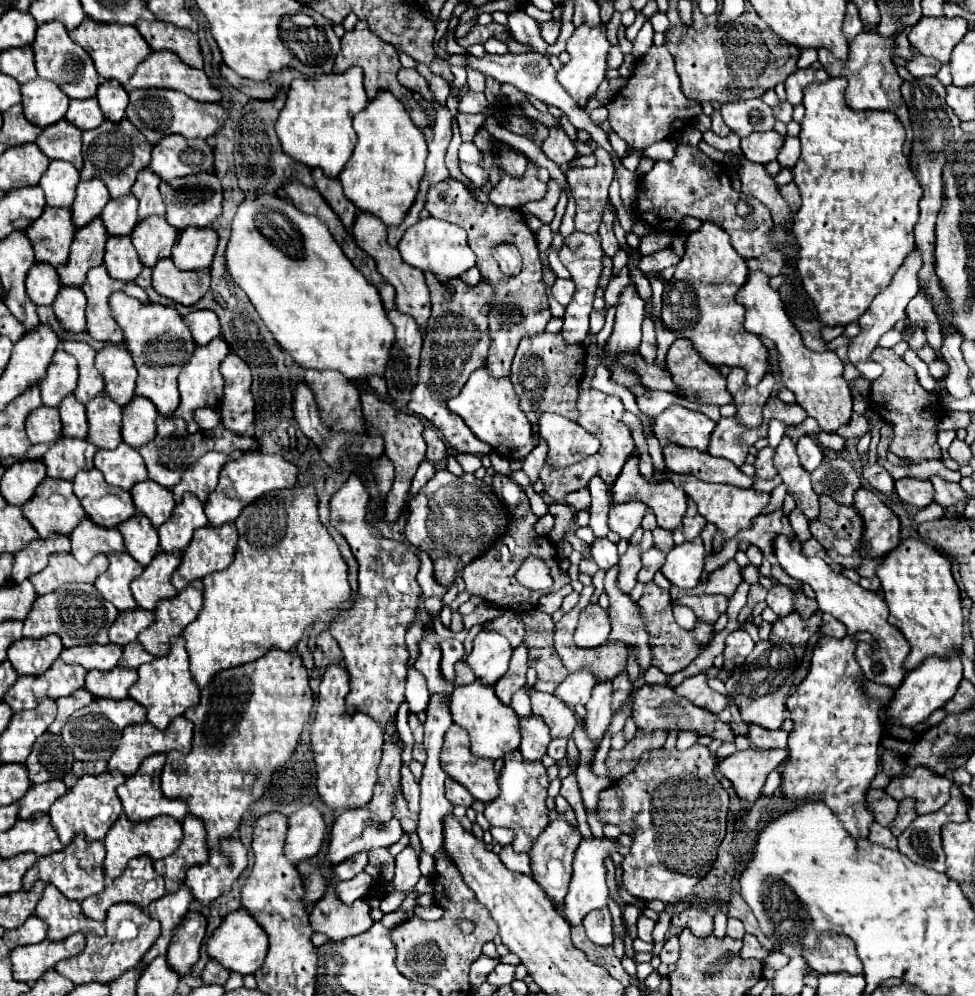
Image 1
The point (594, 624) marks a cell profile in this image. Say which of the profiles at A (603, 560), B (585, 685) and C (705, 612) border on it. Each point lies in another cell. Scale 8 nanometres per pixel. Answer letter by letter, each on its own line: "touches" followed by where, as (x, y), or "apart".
A: apart
B: apart
C: apart

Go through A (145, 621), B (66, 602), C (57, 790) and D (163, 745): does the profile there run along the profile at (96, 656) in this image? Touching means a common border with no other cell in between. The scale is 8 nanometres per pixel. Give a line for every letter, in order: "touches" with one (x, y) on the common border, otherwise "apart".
A: touches (115, 643)
B: touches (86, 644)
C: apart
D: apart

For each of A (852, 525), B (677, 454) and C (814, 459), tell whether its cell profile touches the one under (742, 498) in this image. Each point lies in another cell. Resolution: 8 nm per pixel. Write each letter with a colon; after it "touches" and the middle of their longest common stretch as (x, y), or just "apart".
A: apart
B: touches (712, 482)
C: apart

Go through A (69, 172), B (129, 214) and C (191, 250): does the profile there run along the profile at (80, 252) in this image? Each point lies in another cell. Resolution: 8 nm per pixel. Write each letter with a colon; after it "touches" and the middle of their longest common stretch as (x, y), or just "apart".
A: apart
B: touches (104, 226)
C: apart

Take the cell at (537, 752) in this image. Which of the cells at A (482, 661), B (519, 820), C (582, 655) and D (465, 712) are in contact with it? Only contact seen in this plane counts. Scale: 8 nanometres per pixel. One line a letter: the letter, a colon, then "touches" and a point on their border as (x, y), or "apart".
A: apart
B: touches (527, 760)
C: apart
D: touches (520, 733)

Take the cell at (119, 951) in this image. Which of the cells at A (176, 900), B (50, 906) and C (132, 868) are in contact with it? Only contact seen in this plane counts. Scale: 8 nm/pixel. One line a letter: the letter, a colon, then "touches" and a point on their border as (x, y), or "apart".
A: touches (159, 933)
B: touches (97, 933)
C: touches (123, 902)

